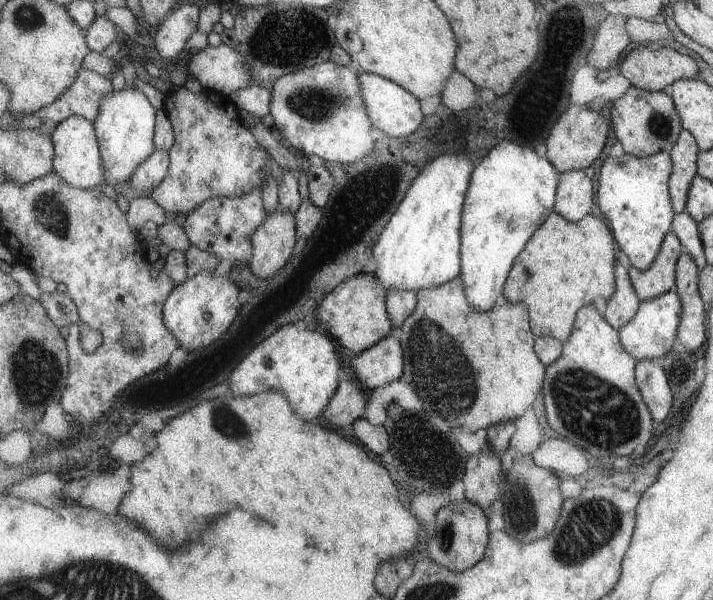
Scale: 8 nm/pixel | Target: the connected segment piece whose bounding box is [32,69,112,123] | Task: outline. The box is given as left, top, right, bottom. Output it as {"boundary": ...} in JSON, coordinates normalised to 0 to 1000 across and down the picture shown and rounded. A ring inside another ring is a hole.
{"boundary":[[[114,115],[105,125],[100,143],[93,147],[74,172],[45,190],[56,200],[69,197],[80,205],[100,192],[108,192],[130,203],[137,193],[143,163],[156,150],[154,130],[122,115]]]}

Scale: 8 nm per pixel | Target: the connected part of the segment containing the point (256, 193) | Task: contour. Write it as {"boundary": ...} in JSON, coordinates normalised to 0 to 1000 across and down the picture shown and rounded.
{"boundary":[[[358,312],[348,325],[302,328],[286,333],[271,353],[259,360],[255,380],[268,408],[302,423],[304,430],[327,433],[327,443],[346,440],[355,417],[352,397],[372,363],[365,317]]]}

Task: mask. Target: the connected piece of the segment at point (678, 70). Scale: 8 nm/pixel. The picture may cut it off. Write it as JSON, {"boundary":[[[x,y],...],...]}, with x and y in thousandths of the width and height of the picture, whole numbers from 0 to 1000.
{"boundary":[[[896,75],[874,97],[870,123],[903,152],[927,152],[950,132],[975,130],[975,103],[966,92],[938,78],[907,80]]]}

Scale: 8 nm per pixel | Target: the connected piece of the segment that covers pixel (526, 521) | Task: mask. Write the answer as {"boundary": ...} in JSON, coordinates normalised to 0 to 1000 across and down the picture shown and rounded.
{"boundary":[[[743,758],[719,768],[704,793],[707,793],[708,810],[711,810],[707,820],[703,820],[705,887],[734,905],[743,905],[767,893],[784,863],[784,847],[787,847],[790,827],[783,807],[788,795],[776,785],[750,777]]]}

